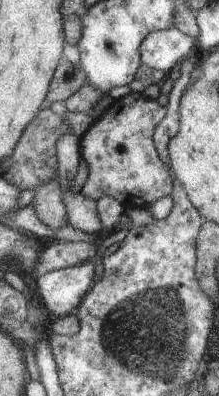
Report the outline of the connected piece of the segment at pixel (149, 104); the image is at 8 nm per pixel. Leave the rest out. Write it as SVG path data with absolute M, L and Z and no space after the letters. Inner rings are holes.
M131 92L128 96L113 99L111 105L94 120L79 137L79 149L88 166L88 178L82 186L81 194L97 201L109 196L119 200L126 208L149 208L153 202L164 196L171 196L173 178L169 168L161 161L154 144L155 126L166 116L167 106L143 93Z

